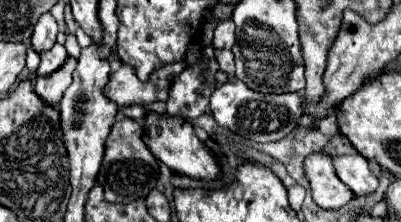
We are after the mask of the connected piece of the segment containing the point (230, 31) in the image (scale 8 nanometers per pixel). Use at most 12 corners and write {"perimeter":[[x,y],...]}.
{"perimeter":[[232,18],[216,22],[214,48],[234,46]]}

